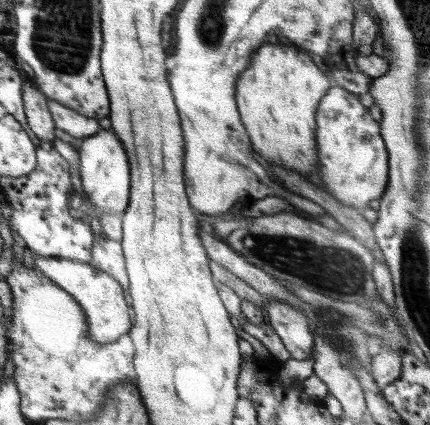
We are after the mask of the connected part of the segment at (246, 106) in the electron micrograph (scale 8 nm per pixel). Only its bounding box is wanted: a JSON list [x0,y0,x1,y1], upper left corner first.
[237,40,331,180]

